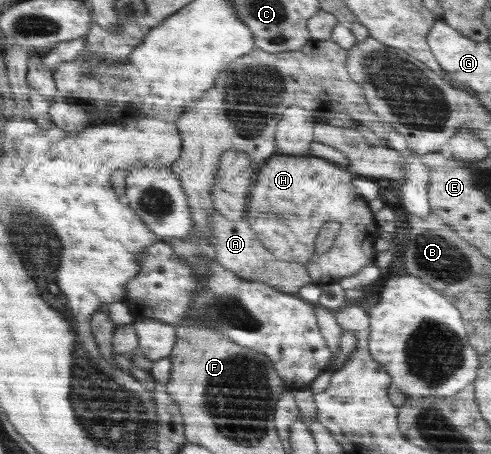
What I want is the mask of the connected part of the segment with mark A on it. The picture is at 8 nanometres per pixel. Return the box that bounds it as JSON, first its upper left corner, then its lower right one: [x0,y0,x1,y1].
[211,209,313,295]

